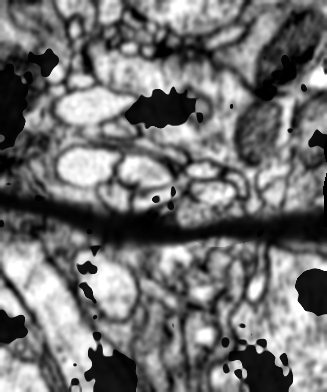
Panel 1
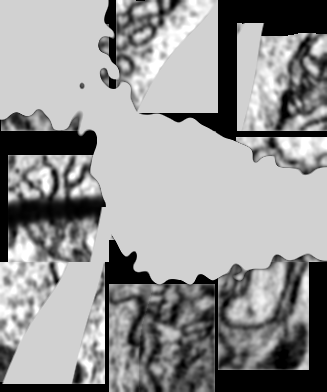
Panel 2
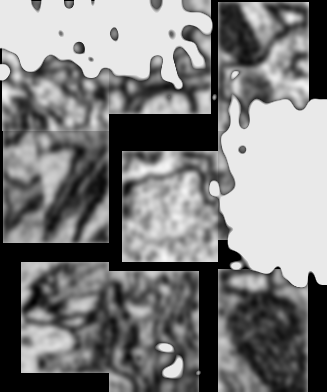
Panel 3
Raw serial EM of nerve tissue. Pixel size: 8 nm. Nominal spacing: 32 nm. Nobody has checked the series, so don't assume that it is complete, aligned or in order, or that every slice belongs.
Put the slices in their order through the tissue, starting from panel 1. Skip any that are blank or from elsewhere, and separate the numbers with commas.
1, 3, 2

